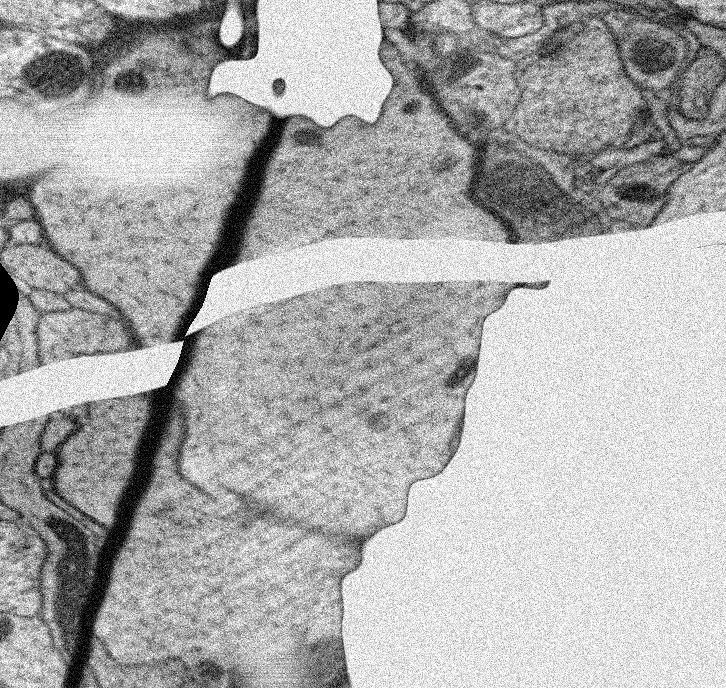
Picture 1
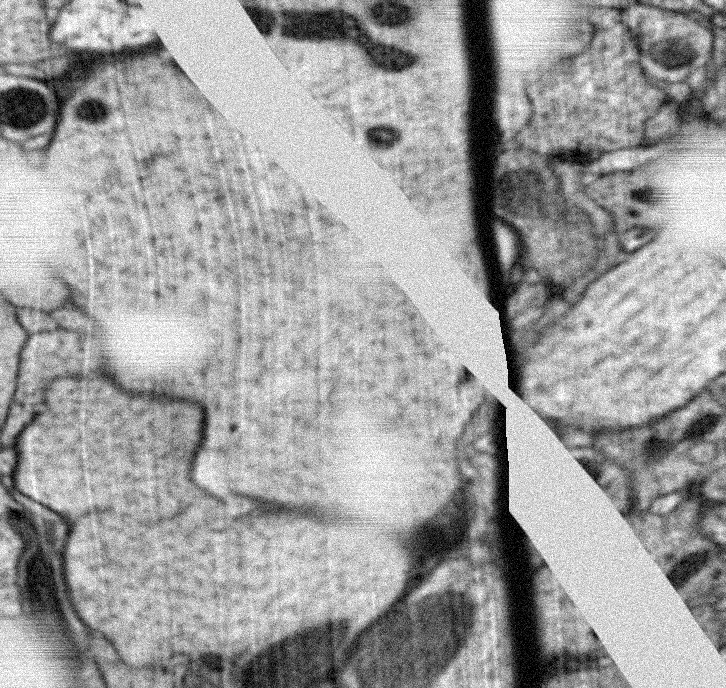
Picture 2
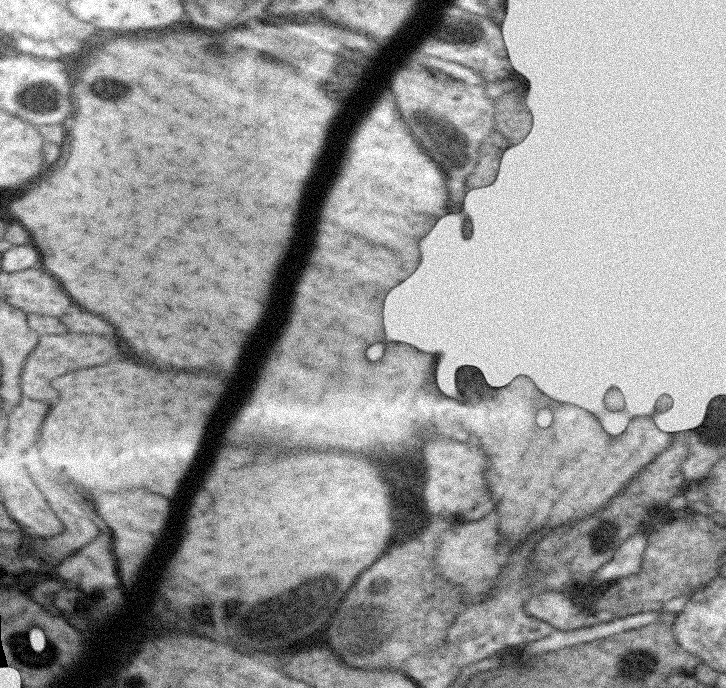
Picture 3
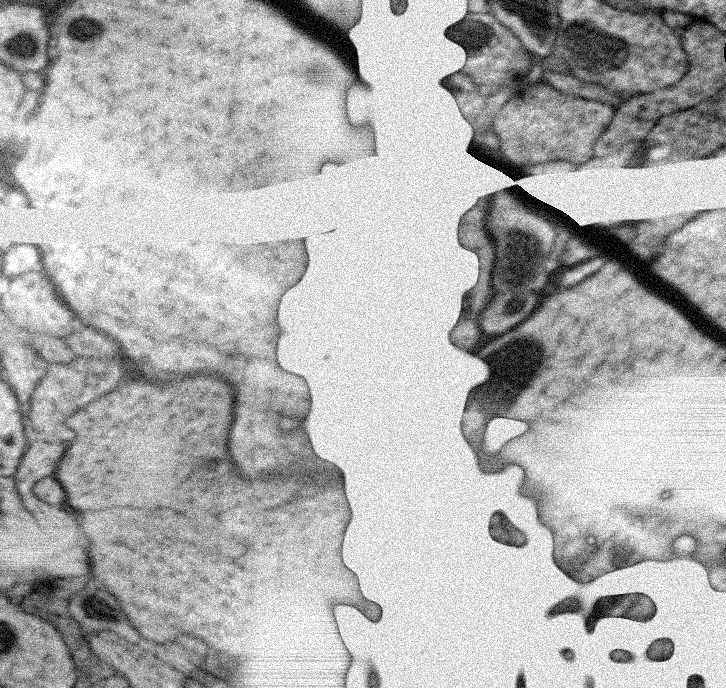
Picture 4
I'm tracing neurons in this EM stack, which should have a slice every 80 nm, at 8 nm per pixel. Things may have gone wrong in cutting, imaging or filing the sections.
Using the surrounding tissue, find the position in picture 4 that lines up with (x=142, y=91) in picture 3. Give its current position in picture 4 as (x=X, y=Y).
(x=125, y=31)

